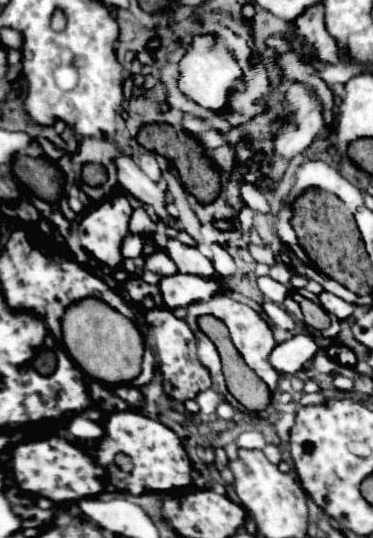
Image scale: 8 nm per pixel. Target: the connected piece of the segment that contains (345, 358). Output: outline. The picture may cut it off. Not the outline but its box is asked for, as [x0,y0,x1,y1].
[327,345,357,366]

